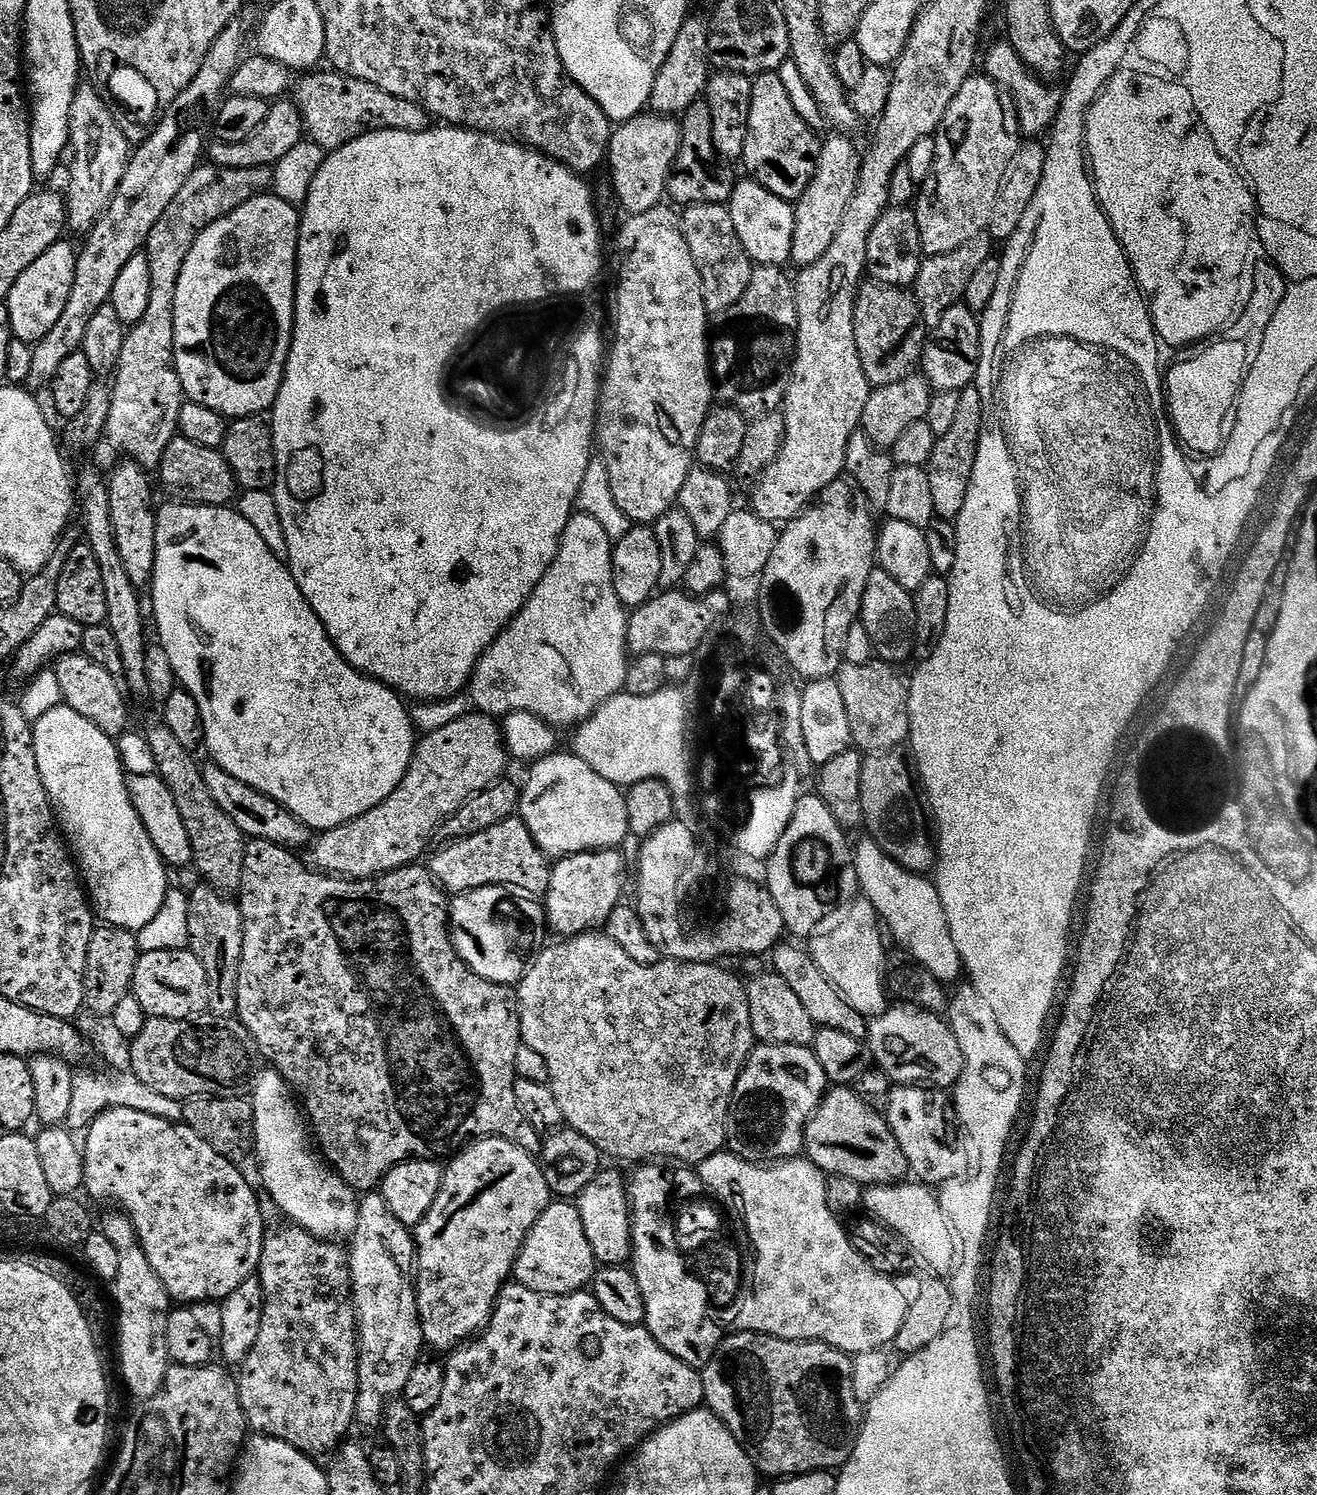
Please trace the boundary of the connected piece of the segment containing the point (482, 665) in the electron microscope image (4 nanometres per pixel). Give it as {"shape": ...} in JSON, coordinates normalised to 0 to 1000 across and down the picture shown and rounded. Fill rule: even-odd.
{"shape":[[[438,342],[431,348],[428,359],[425,361],[422,375],[416,379],[416,383],[409,389],[397,408],[377,426],[361,444],[357,456],[357,464],[365,477],[377,478],[380,471],[383,475],[404,476],[414,484],[423,488],[434,488],[443,484],[459,468],[474,462],[478,443],[478,412],[466,395],[465,367],[466,362],[461,359],[457,350],[453,346]]]}

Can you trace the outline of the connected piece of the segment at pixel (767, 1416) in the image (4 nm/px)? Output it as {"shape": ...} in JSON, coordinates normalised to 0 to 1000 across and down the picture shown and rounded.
{"shape":[[[563,890],[556,893],[559,894],[549,894],[545,910],[556,918],[559,934],[565,938],[575,983],[587,989],[637,983],[638,974],[644,975],[638,961],[638,936],[635,936],[638,904],[620,896],[595,896]]]}

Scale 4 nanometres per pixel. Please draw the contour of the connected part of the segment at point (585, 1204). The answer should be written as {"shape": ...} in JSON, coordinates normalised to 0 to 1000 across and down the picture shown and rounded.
{"shape":[[[456,782],[439,801],[443,820],[453,843],[461,847],[476,846],[481,841],[482,803],[477,799],[475,789],[468,783]]]}

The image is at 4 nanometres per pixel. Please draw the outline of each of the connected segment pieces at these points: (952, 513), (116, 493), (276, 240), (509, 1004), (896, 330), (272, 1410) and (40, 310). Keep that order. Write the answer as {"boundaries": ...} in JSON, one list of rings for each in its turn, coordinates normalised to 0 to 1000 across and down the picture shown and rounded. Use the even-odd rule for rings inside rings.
{"boundaries":[[[[740,259],[731,260],[729,263],[727,276],[724,284],[710,297],[709,304],[705,308],[703,315],[708,331],[708,341],[713,347],[725,348],[733,336],[733,328],[737,325],[737,316],[740,314],[742,296],[744,294],[746,274],[743,262]]],[[[93,308],[83,319],[84,344],[87,363],[95,381],[104,392],[112,391],[118,375],[118,338],[112,315],[103,308]]],[[[198,130],[192,131],[185,136],[181,136],[174,144],[163,147],[147,162],[135,183],[131,205],[131,215],[132,215],[131,242],[134,245],[137,257],[140,259],[140,266],[145,270],[156,272],[171,280],[194,280],[203,276],[209,270],[210,264],[213,263],[213,257],[216,254],[216,245],[222,231],[222,216],[225,212],[225,168],[228,161],[228,146],[229,142],[226,139],[220,135],[215,134],[214,132],[207,130]]],[[[201,562],[188,565],[185,585],[181,595],[185,629],[178,672],[182,676],[182,682],[194,700],[194,698],[197,700],[198,705],[207,711],[204,712],[219,723],[219,727],[229,736],[229,741],[234,743],[233,751],[247,777],[267,793],[268,797],[279,799],[291,790],[292,785],[297,781],[310,776],[342,774],[359,761],[371,759],[372,755],[368,752],[383,752],[391,744],[393,745],[392,708],[396,700],[395,672],[386,659],[367,656],[350,642],[342,625],[341,600],[324,580],[303,581],[282,589],[262,589],[239,583],[225,573],[227,572]]],[[[659,189],[652,193],[648,205],[648,229],[660,258],[668,258],[673,252],[668,248],[671,243],[683,233],[683,229],[692,222],[692,219],[699,213],[699,205],[692,195],[676,193],[674,190]]],[[[218,821],[213,821],[210,824],[204,823],[200,828],[200,838],[196,849],[196,856],[201,863],[200,884],[193,903],[185,910],[181,918],[182,937],[189,956],[192,959],[205,961],[207,963],[213,963],[234,974],[244,975],[243,974],[248,973],[248,971],[252,973],[256,971],[257,967],[262,963],[260,961],[263,959],[264,955],[268,955],[270,949],[270,936],[273,932],[273,911],[272,909],[272,880],[266,872],[267,852],[264,849],[264,841],[262,835],[258,835],[260,834],[257,831],[244,829],[243,827],[235,826],[230,821]]],[[[43,162],[41,165],[38,165],[38,167],[35,167],[32,173],[29,173],[29,175],[24,177],[8,194],[5,201],[7,218],[9,219],[10,225],[14,229],[22,231],[30,230],[47,213],[53,200],[54,192],[56,191],[59,172],[58,167],[56,167],[49,163]]]]}

